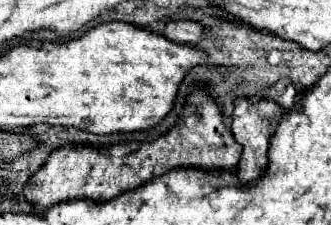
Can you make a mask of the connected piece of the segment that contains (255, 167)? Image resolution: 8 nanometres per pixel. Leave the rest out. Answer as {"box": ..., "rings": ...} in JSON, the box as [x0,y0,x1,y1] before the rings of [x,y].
{"box":[231,97,283,183],"rings":[[[245,97],[243,99],[235,99],[231,131],[233,131],[235,141],[239,141],[239,145],[243,147],[241,161],[239,161],[239,167],[237,167],[237,177],[239,177],[241,183],[251,183],[251,181],[259,179],[267,171],[269,139],[275,133],[279,121],[281,121],[281,113],[283,113],[283,109],[271,99],[259,99],[255,103],[245,99]]]}

